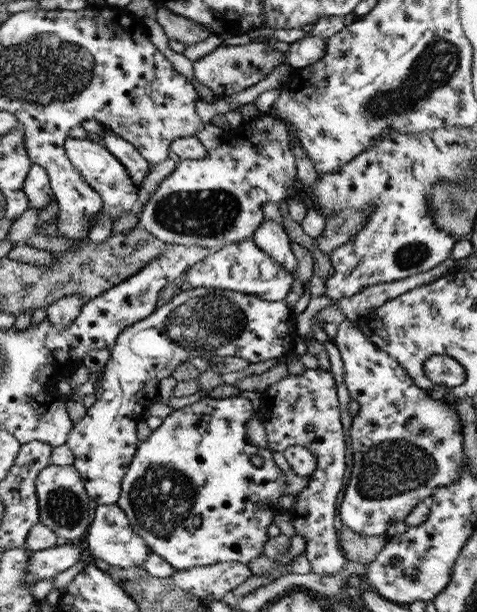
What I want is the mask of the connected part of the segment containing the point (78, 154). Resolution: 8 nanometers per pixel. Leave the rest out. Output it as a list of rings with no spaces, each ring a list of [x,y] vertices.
[[[68,138],[65,143],[65,152],[68,154],[74,168],[77,168],[78,172],[82,174],[84,183],[88,183],[102,197],[103,209],[100,213],[111,216],[112,221],[119,218],[122,212],[128,212],[132,208],[132,204],[140,198],[137,186],[130,180],[128,169],[105,145],[91,141],[88,138]]]

